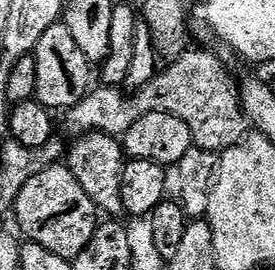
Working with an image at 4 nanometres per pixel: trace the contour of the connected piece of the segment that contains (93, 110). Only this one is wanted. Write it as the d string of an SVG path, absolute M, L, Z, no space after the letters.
M186 49L174 62L158 69L157 75L135 92L104 84L98 85L98 90L97 87L90 89L80 104L68 111L69 126L74 135L97 131L124 136L139 116L147 116L147 112L167 112L171 116L179 116L179 120L191 128L194 143L205 150L220 152L240 142L247 133L247 119L241 108L238 83L233 83L228 68L215 55L193 49Z

